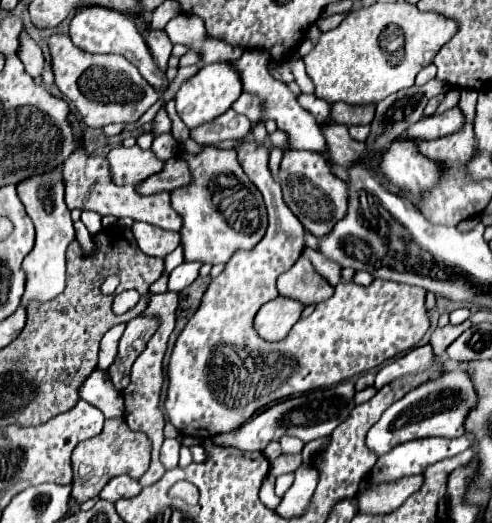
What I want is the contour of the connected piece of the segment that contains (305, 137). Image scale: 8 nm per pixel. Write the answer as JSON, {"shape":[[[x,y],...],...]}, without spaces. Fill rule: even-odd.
{"shape":[[[247,49],[243,51],[243,55],[235,61],[231,61],[231,65],[235,67],[235,71],[241,77],[243,83],[243,91],[245,93],[255,93],[261,101],[263,101],[263,121],[267,119],[275,119],[279,129],[285,129],[289,133],[289,141],[293,149],[309,149],[309,151],[317,151],[317,153],[325,153],[325,139],[317,127],[315,117],[311,117],[311,113],[307,113],[295,99],[295,95],[287,89],[285,83],[277,81],[275,77],[271,77],[267,65],[269,65],[269,55],[263,49]]]}

